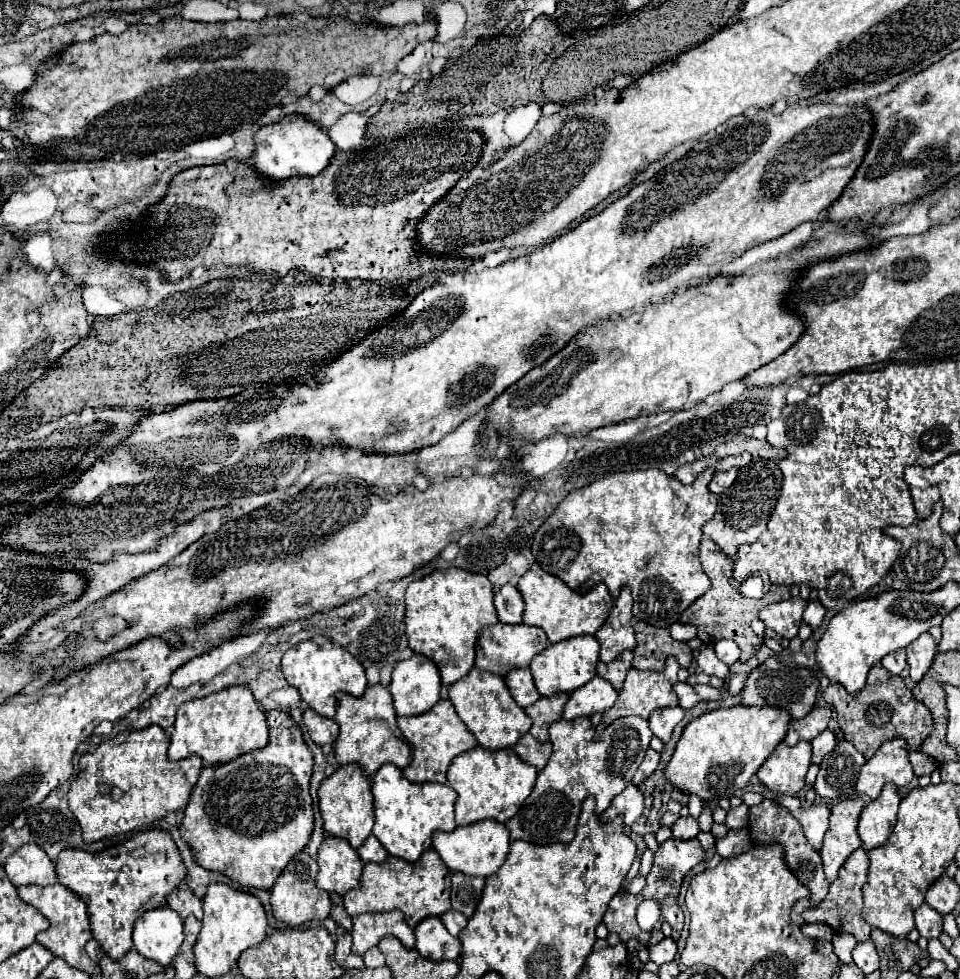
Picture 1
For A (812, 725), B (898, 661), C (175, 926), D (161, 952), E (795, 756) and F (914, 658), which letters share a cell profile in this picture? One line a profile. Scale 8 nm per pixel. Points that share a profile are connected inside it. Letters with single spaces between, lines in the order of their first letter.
A
B
C D
E
F

